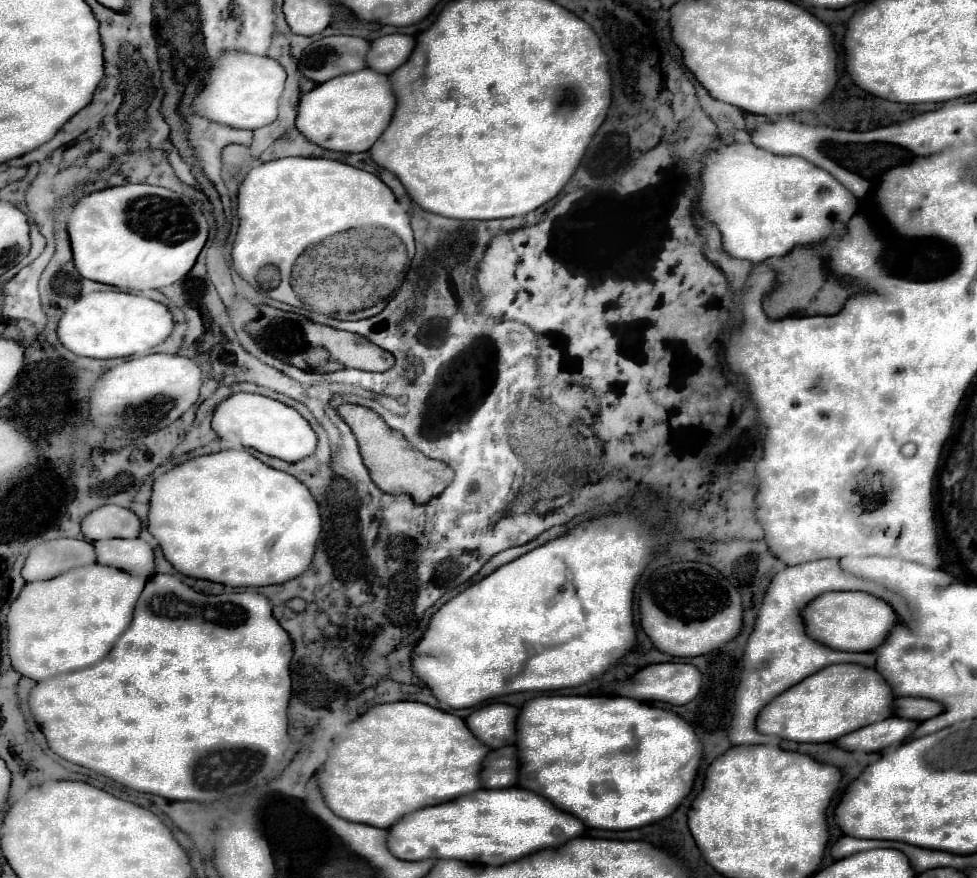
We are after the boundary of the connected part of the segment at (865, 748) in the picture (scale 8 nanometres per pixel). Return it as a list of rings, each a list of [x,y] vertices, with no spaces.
[[[889,717],[881,723],[861,727],[857,731],[853,731],[853,735],[843,735],[841,739],[835,741],[835,745],[845,751],[863,751],[863,753],[881,751],[893,743],[907,739],[911,735],[911,731],[915,731],[917,725],[919,723],[913,723],[909,719]]]

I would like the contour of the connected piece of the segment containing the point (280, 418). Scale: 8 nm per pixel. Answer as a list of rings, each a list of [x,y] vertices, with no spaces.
[[[239,391],[223,399],[215,407],[211,427],[225,441],[231,441],[245,449],[251,447],[259,453],[279,457],[289,463],[309,457],[317,447],[317,435],[313,433],[311,425],[293,407],[287,407],[281,401],[275,401],[265,395],[257,395],[257,393]]]

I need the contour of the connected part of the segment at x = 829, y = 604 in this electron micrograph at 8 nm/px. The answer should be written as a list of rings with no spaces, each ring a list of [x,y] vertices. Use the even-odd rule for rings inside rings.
[[[863,591],[823,593],[801,609],[801,619],[805,633],[811,639],[839,651],[871,651],[881,639],[885,639],[885,631],[897,623],[897,615],[885,601]]]

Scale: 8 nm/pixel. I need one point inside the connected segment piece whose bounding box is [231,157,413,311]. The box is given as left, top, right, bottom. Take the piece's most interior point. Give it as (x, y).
(285, 205)

